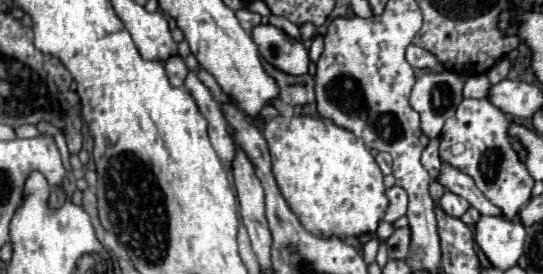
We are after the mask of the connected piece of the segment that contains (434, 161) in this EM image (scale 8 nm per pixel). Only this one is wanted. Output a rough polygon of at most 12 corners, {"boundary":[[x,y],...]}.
{"boundary":[[430,140],[422,152],[422,164],[432,178],[438,176],[438,140]]}

